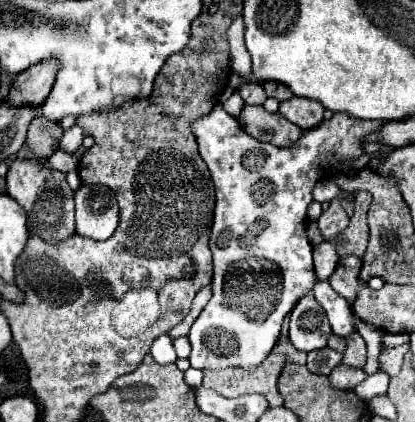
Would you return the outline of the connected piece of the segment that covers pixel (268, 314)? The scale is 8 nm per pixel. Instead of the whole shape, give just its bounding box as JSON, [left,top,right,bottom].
[189,106,381,376]

